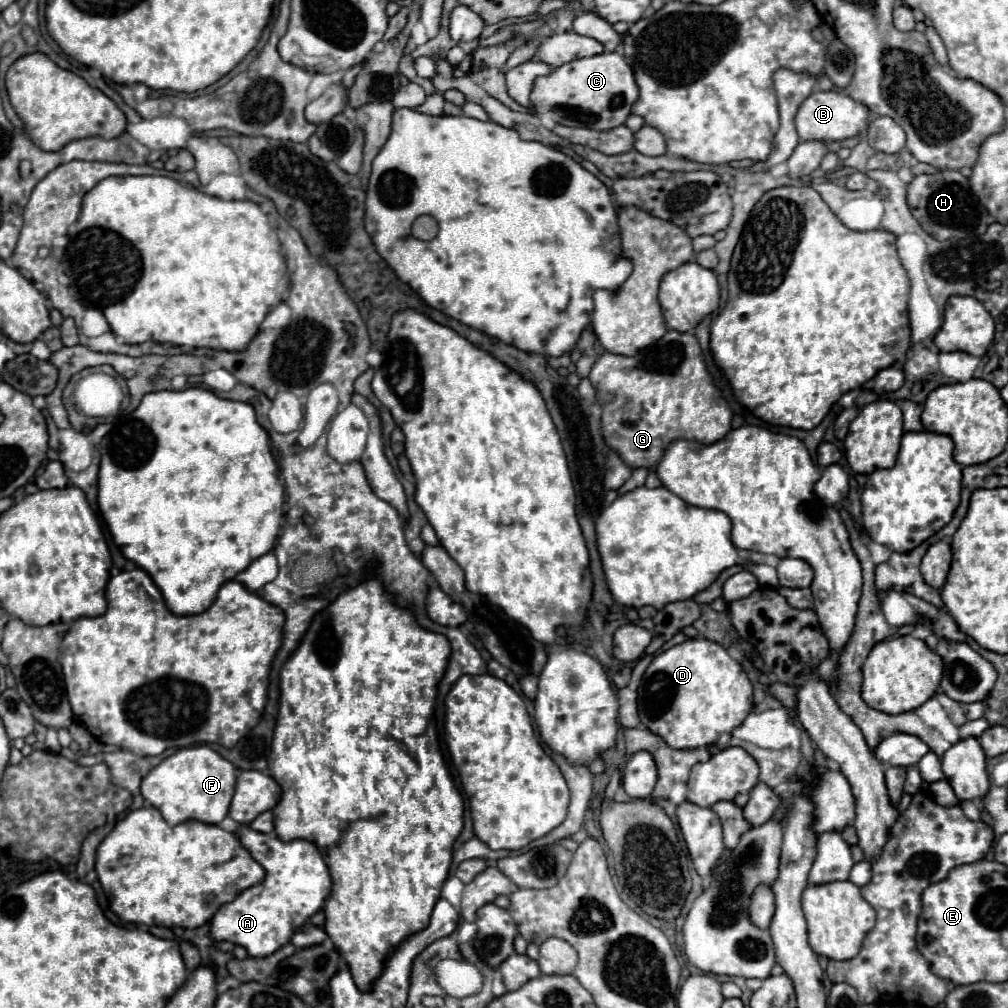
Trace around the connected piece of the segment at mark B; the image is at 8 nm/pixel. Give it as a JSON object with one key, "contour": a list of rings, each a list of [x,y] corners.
{"contour":[[[816,90],[810,94],[796,114],[796,130],[800,140],[844,140],[852,138],[868,128],[868,108],[860,102],[854,102],[842,92],[822,92]]]}

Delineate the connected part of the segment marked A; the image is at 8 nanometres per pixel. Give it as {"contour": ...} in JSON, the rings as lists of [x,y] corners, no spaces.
{"contour":[[[248,826],[236,834],[242,846],[250,850],[252,858],[266,868],[266,880],[240,892],[232,902],[220,906],[220,910],[210,920],[210,938],[228,940],[232,944],[244,946],[250,956],[264,958],[288,944],[294,936],[294,930],[304,926],[306,920],[324,906],[332,888],[332,878],[322,854],[312,842],[282,842],[274,834],[254,832]]]}

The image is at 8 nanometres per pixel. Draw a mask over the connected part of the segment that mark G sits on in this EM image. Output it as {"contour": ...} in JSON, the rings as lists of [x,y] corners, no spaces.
{"contour":[[[668,330],[654,346],[638,352],[636,356],[618,356],[604,352],[592,372],[590,382],[596,388],[596,402],[602,406],[602,436],[608,448],[618,454],[630,468],[652,468],[662,460],[664,450],[678,438],[714,444],[722,440],[730,430],[732,412],[720,390],[712,384],[712,376],[702,360],[700,344],[690,332]]]}

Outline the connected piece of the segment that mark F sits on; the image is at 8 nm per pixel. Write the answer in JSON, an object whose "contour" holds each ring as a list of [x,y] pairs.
{"contour":[[[192,746],[174,752],[156,768],[152,768],[142,780],[142,796],[150,806],[158,808],[164,820],[172,826],[190,818],[198,818],[208,824],[220,824],[228,814],[234,782],[236,768],[226,758],[208,746]]]}

